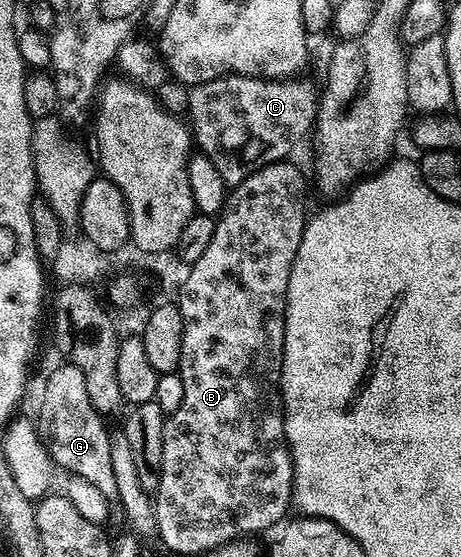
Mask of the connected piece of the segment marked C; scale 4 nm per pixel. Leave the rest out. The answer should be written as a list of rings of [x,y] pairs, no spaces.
[[[230,74],[206,83],[198,83],[189,93],[187,123],[200,154],[211,157],[215,169],[223,176],[226,188],[238,187],[245,178],[256,171],[265,171],[273,163],[280,163],[293,151],[293,146],[314,130],[317,122],[319,87],[309,79],[259,79],[248,75]]]

